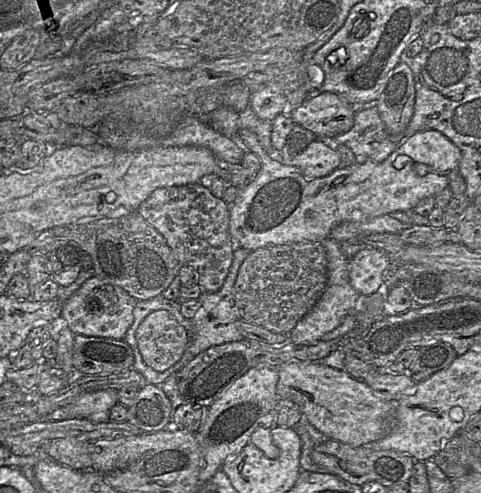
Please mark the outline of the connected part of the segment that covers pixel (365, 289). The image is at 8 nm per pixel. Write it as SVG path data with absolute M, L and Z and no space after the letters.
M362 247L350 260L350 284L364 296L382 291L384 272L391 263L383 251L373 247Z

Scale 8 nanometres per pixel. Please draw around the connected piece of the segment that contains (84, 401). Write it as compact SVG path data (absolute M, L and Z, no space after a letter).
M104 389L84 393L67 405L67 418L87 419L92 423L108 422L110 409L118 403L117 392Z

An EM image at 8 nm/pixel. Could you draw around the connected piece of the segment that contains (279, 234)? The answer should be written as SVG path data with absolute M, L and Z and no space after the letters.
M242 129L237 136L247 151L255 153L261 162L255 178L241 188L229 207L229 229L234 247L249 251L291 242L322 242L340 223L367 221L394 211L413 210L420 200L435 197L449 185L449 174L458 169L461 160L460 149L451 140L437 130L426 129L405 138L382 162L366 160L347 167L339 166L324 177L308 178L296 166L276 160L275 153L279 151L267 153L251 130Z

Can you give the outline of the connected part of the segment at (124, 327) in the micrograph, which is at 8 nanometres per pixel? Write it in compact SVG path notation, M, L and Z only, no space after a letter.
M94 275L66 299L62 306L61 316L66 320L67 327L74 335L124 340L133 323L133 310L137 302L121 287L107 283Z

